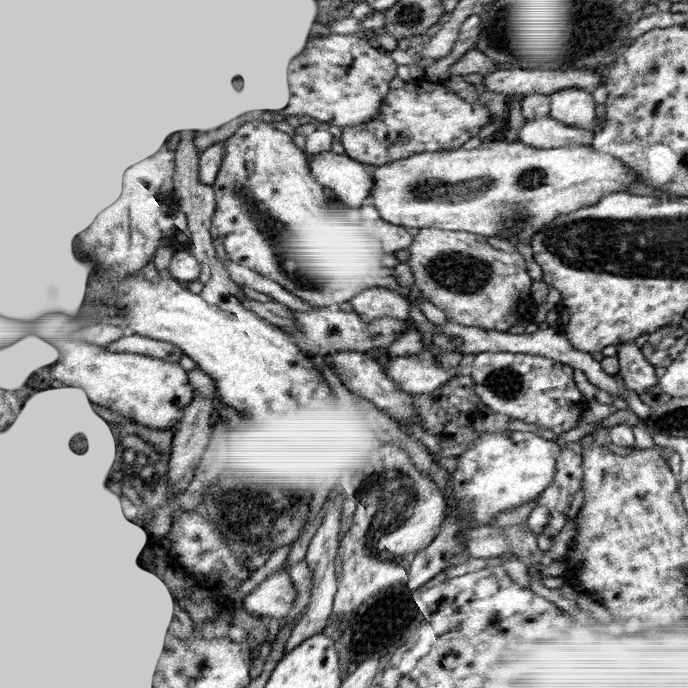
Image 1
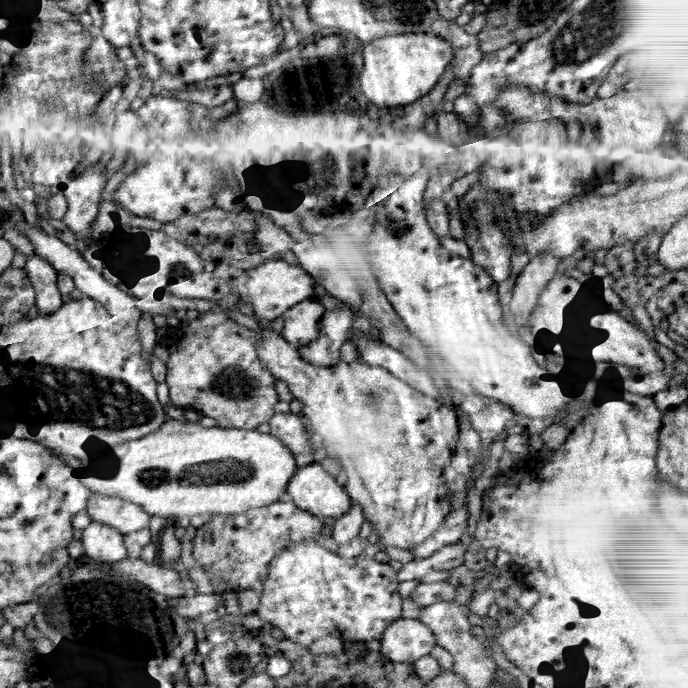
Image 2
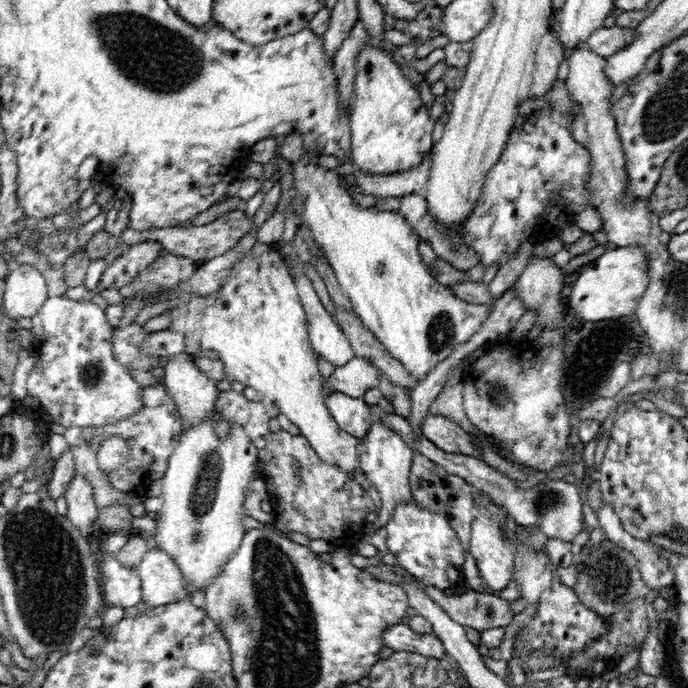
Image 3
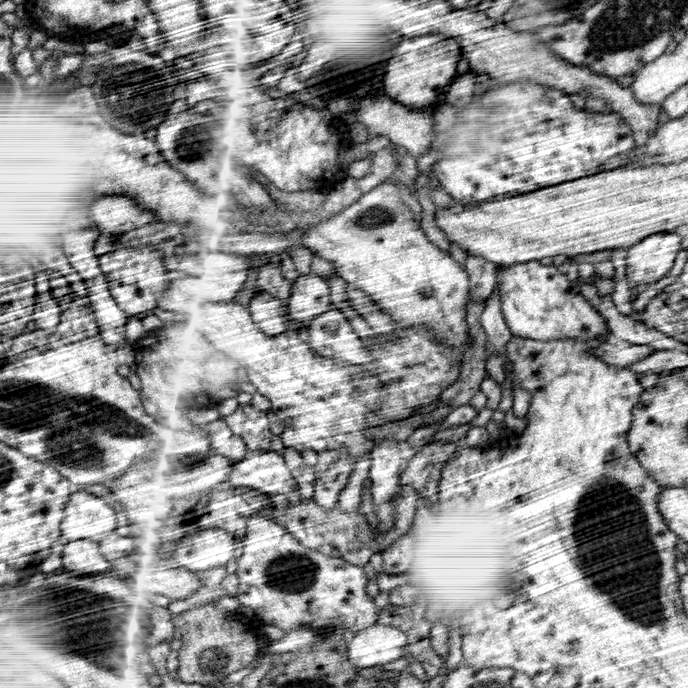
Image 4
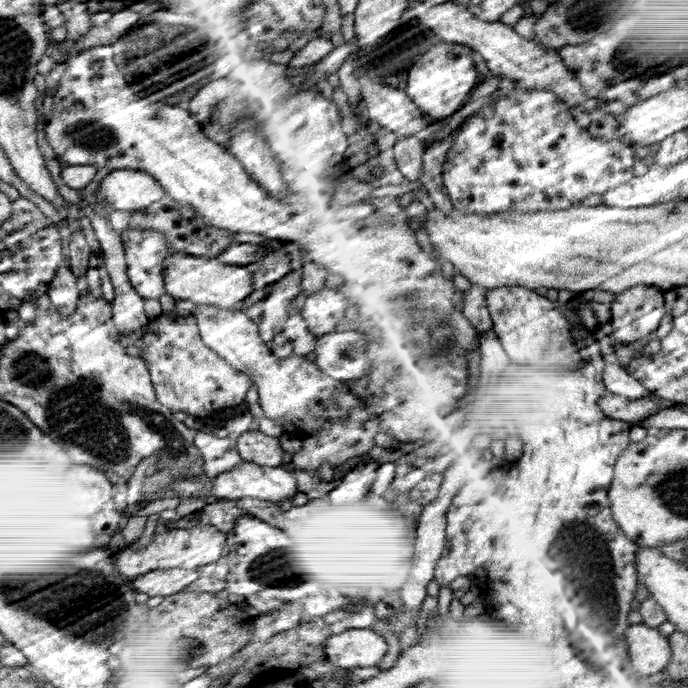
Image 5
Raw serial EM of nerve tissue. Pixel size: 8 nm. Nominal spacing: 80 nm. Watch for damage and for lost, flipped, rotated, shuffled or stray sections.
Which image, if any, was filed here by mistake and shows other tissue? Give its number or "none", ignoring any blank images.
none

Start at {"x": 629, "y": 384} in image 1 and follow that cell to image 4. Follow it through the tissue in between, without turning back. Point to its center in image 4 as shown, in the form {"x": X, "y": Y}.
{"x": 47, "y": 314}

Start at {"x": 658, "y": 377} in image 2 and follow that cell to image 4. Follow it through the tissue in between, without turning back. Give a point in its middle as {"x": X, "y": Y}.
{"x": 661, "y": 361}

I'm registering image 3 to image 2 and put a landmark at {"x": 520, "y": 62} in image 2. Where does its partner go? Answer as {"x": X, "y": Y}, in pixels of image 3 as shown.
{"x": 638, "y": 173}

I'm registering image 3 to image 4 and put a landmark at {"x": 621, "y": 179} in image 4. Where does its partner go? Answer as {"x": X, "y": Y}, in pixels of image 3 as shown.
{"x": 527, "y": 73}

